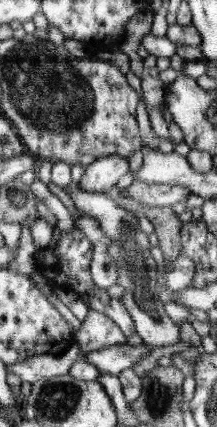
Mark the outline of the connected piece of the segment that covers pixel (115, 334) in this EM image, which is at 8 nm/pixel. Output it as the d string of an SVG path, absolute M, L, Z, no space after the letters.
M91 309L81 322L77 336L76 342L80 345L83 359L87 352L97 351L105 346L126 343L126 335L108 315Z

